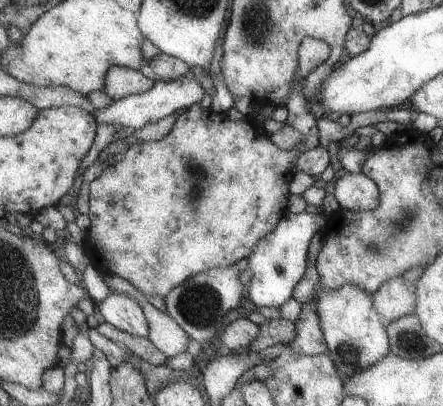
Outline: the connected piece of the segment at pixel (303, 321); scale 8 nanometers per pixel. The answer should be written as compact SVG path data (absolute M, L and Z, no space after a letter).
M309 300L303 304L303 314L297 320L297 340L291 342L295 352L307 356L331 354L327 344L327 334L319 318L319 300Z

